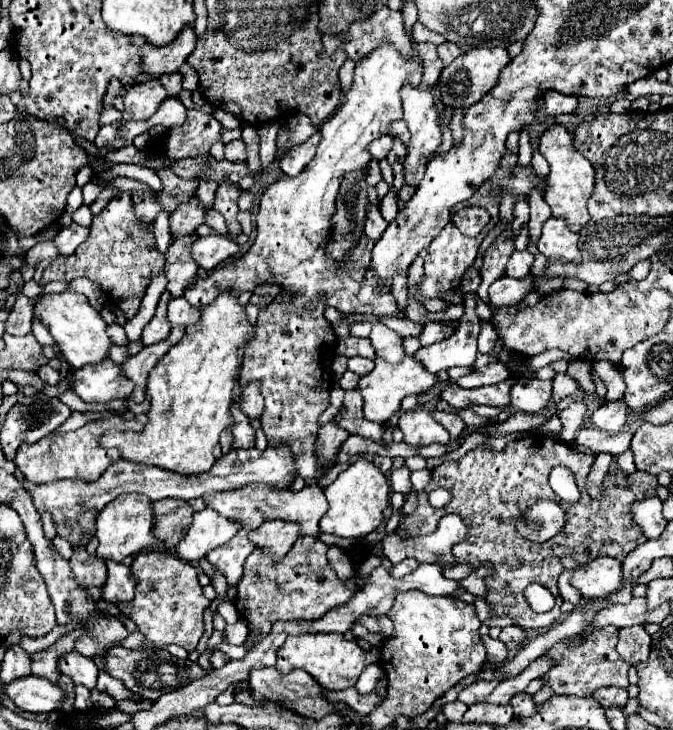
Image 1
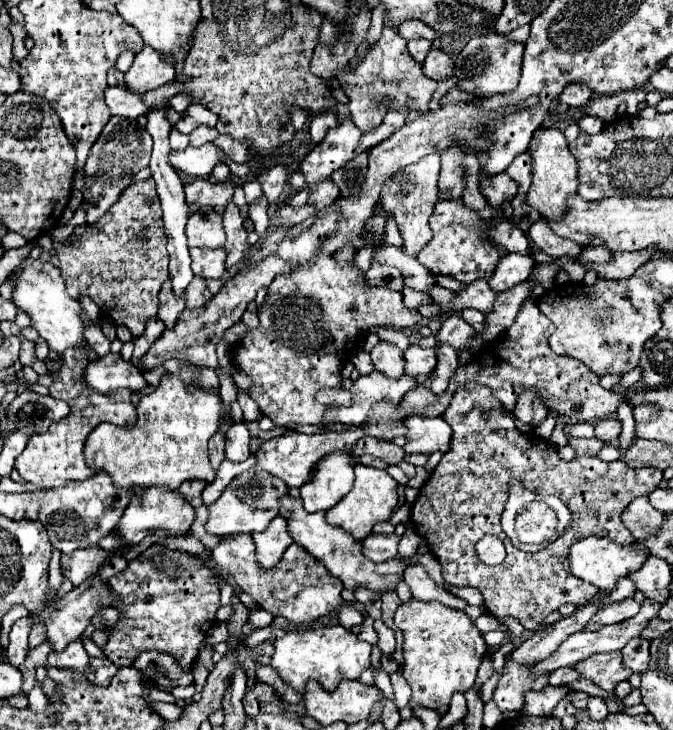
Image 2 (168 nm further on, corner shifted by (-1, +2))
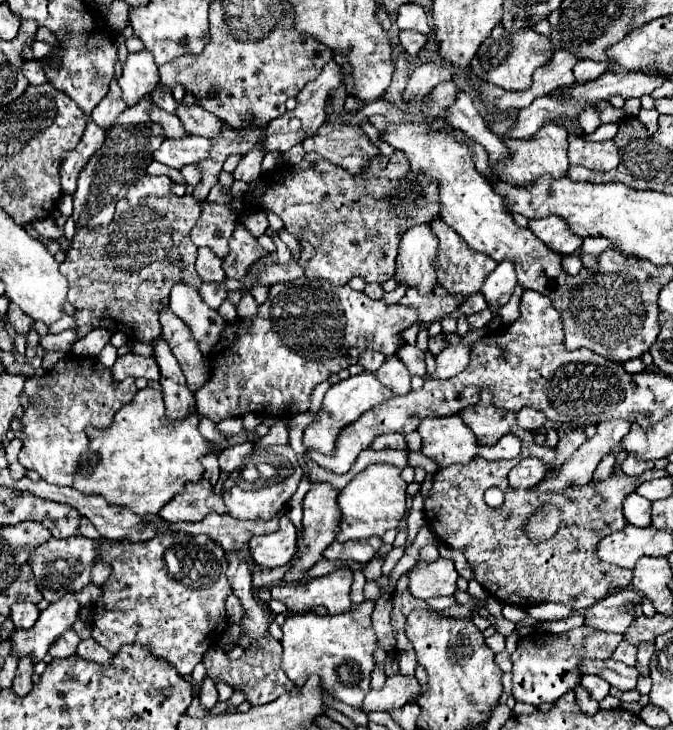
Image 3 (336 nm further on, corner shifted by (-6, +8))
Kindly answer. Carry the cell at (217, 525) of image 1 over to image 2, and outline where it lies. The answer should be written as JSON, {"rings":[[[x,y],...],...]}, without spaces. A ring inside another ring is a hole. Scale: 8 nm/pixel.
{"rings":[[[246,470],[240,476],[236,476],[232,482],[234,484],[228,486],[212,506],[208,506],[210,516],[208,522],[204,524],[206,532],[214,536],[226,536],[226,534],[242,534],[242,532],[252,534],[266,530],[268,522],[278,514],[278,498],[288,494],[284,482],[258,470],[252,472]]]}

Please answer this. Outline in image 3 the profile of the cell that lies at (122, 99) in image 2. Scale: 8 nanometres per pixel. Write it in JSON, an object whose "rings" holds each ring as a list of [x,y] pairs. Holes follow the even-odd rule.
{"rings":[[[113,78],[107,96],[95,106],[91,118],[93,118],[93,122],[95,122],[99,128],[107,130],[109,126],[113,126],[115,118],[117,118],[125,108],[127,108],[127,104],[125,104],[123,98],[121,98],[121,88],[119,88],[117,80]]]}

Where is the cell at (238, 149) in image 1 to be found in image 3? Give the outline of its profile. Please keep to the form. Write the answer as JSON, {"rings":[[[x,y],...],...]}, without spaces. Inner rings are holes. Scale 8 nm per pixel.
{"rings":[[[185,136],[185,138],[165,138],[161,148],[153,152],[153,160],[169,166],[169,168],[183,168],[187,164],[197,164],[205,160],[211,150],[211,140],[203,136]]]}

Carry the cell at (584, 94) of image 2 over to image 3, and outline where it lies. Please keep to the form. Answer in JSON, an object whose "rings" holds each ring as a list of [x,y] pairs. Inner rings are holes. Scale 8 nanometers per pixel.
{"rings":[[[581,60],[581,62],[573,68],[573,72],[575,72],[577,84],[585,84],[585,82],[595,80],[597,76],[605,74],[605,72],[607,72],[607,68],[605,68],[605,64],[595,62],[595,60]]]}

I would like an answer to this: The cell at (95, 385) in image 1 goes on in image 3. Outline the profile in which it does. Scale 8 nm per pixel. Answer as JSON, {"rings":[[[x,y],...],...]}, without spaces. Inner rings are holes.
{"rings":[[[125,354],[123,358],[117,358],[113,366],[113,378],[125,380],[127,376],[133,378],[147,378],[147,380],[159,380],[159,368],[153,358],[143,358],[137,354]]]}

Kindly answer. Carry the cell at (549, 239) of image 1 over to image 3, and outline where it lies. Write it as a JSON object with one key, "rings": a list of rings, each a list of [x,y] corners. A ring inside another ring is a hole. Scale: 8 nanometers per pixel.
{"rings":[[[549,216],[549,218],[537,218],[537,220],[529,220],[529,230],[533,230],[533,234],[553,252],[569,256],[573,252],[577,252],[583,244],[583,238],[575,236],[569,226],[565,224],[565,220],[557,218],[557,216]]]}

